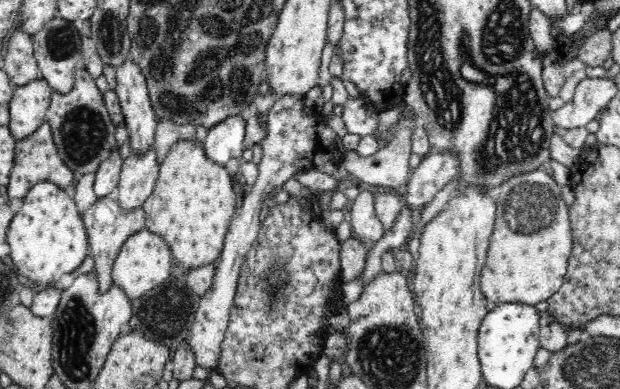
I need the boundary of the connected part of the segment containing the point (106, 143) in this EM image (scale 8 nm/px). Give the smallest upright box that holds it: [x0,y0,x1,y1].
[46,67,117,175]

